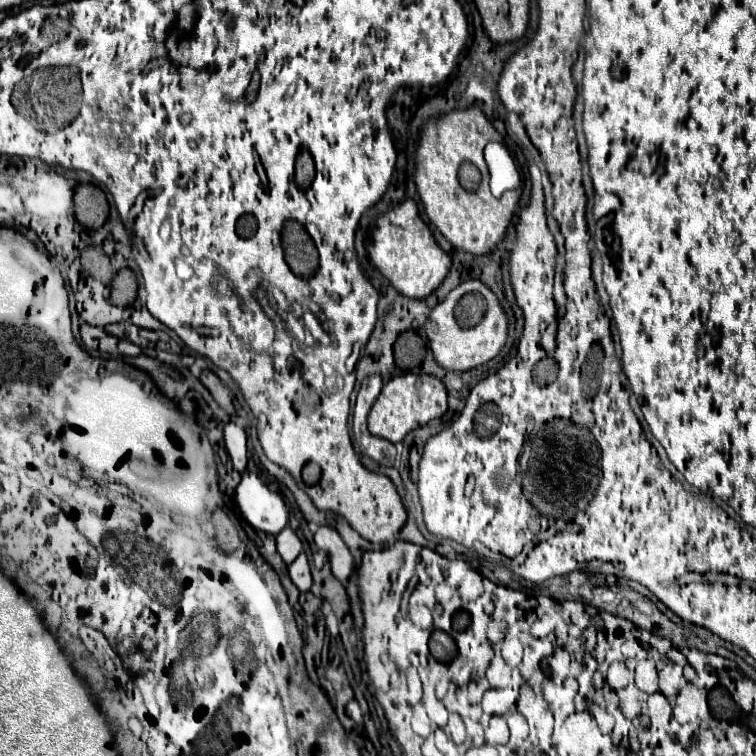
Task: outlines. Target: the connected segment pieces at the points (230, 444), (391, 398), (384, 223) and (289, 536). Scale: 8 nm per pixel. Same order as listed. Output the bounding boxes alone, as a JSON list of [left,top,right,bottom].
[[222,421,246,473],[368,373,448,443],[366,199,450,299],[276,526,302,565]]

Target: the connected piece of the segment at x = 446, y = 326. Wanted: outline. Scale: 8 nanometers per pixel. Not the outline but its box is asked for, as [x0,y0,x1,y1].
[424,279,506,371]

